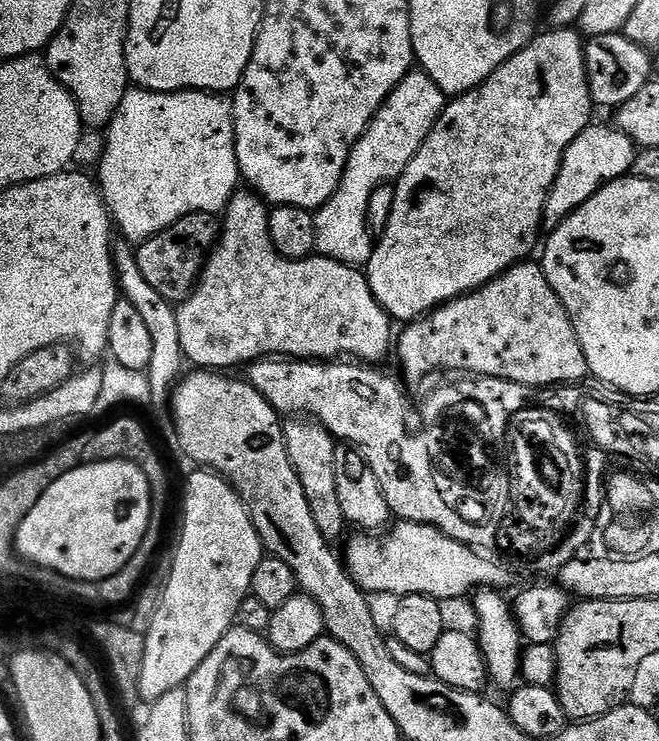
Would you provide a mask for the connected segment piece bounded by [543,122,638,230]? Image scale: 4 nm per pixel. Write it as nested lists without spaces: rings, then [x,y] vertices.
[[[589,124],[566,150],[560,173],[544,207],[545,229],[557,228],[570,213],[581,208],[603,184],[609,184],[611,180],[620,180],[631,173],[638,146],[621,128],[608,124]]]

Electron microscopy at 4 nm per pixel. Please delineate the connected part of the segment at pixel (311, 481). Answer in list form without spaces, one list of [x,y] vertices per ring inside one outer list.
[[[292,418],[289,420],[292,421],[287,421],[287,423],[284,424],[284,441],[286,442],[288,457],[290,458],[290,462],[294,466],[294,470],[298,474],[298,482],[302,482],[302,494],[306,494],[306,502],[310,502],[310,514],[314,514],[314,522],[318,522],[318,530],[322,534],[322,538],[326,538],[326,542],[329,546],[336,546],[336,543],[338,543],[340,539],[342,539],[341,541],[345,539],[344,528],[346,529],[346,521],[344,515],[342,514],[342,502],[338,502],[338,478],[336,477],[336,445],[338,441],[336,437],[330,435],[327,428],[324,428],[323,425],[321,425],[315,419]]]

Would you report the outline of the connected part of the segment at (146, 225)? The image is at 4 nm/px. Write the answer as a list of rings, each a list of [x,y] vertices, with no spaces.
[[[133,87],[122,98],[114,118],[108,124],[104,142],[104,157],[100,159],[98,171],[100,171],[100,176],[98,175],[100,194],[104,197],[105,205],[115,227],[118,229],[119,235],[129,241],[146,241],[150,237],[159,234],[162,230],[166,230],[174,222],[178,222],[186,214],[194,214],[195,212],[223,213],[232,200],[232,195],[238,191],[238,185],[242,180],[238,158],[236,157],[236,135],[234,134],[231,99],[227,95],[214,92],[197,92],[195,90],[187,92],[150,92],[146,88]]]

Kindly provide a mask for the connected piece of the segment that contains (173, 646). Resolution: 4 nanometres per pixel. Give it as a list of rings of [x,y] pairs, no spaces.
[[[211,470],[196,471],[200,472],[194,473],[184,488],[184,529],[176,544],[176,556],[171,557],[172,573],[152,625],[146,629],[140,675],[140,700],[144,702],[157,700],[162,694],[187,685],[194,670],[206,662],[210,650],[214,650],[236,624],[238,606],[250,595],[254,570],[266,556],[266,549],[252,524],[252,515],[231,484]]]

